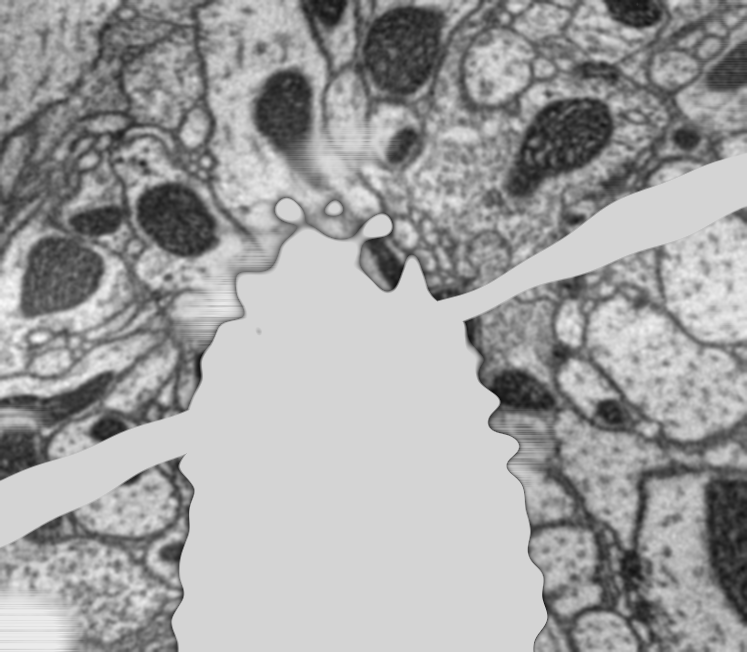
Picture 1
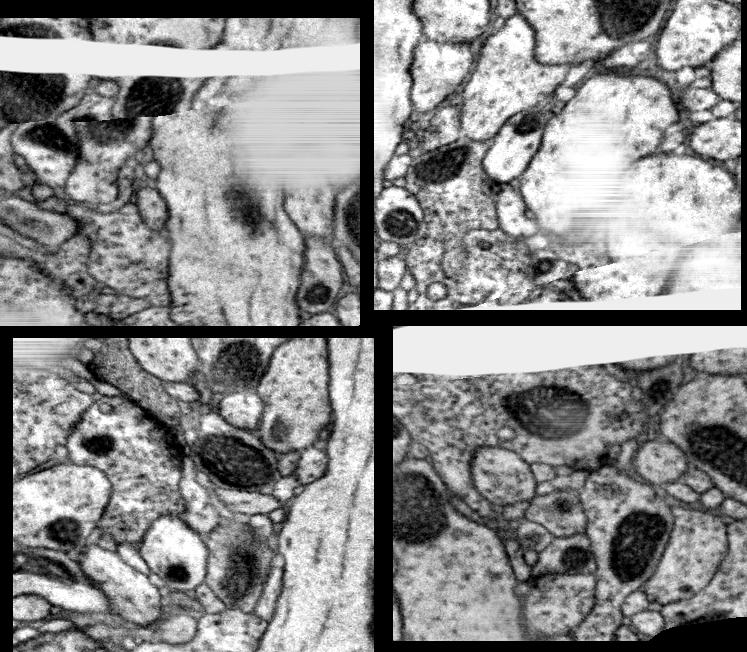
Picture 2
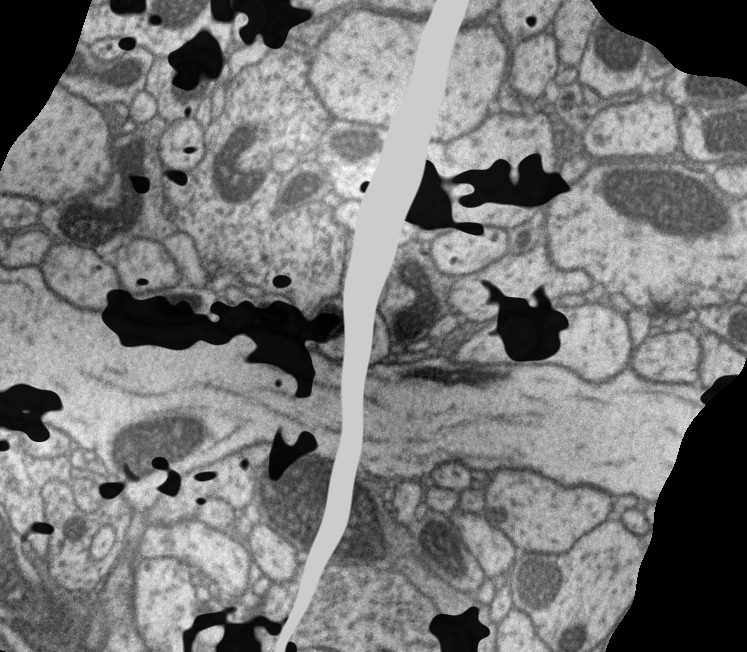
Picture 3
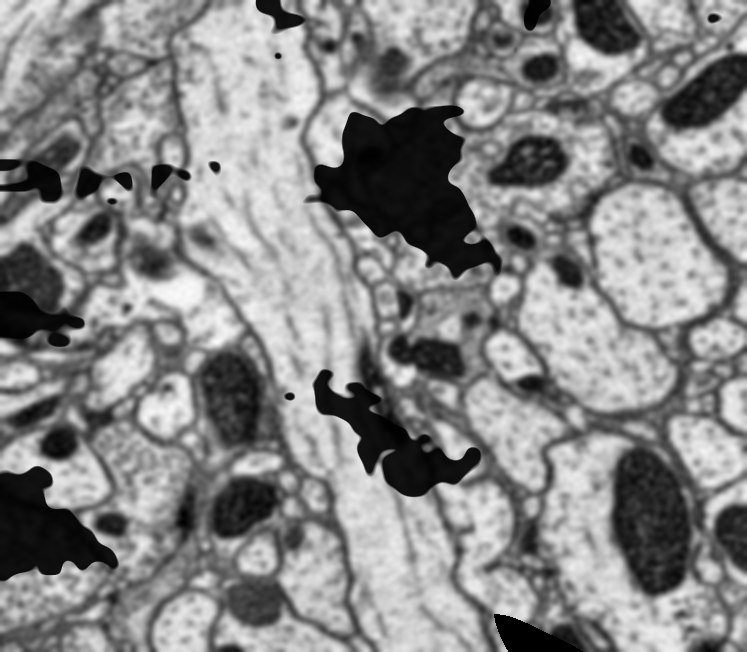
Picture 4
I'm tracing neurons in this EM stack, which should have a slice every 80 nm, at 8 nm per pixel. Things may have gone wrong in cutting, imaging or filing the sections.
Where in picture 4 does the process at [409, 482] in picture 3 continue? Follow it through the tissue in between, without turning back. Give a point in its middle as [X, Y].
[254, 464]

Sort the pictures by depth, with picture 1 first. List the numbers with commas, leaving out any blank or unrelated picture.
1, 2, 4, 3

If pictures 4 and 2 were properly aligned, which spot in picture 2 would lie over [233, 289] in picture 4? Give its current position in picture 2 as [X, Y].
[230, 30]

